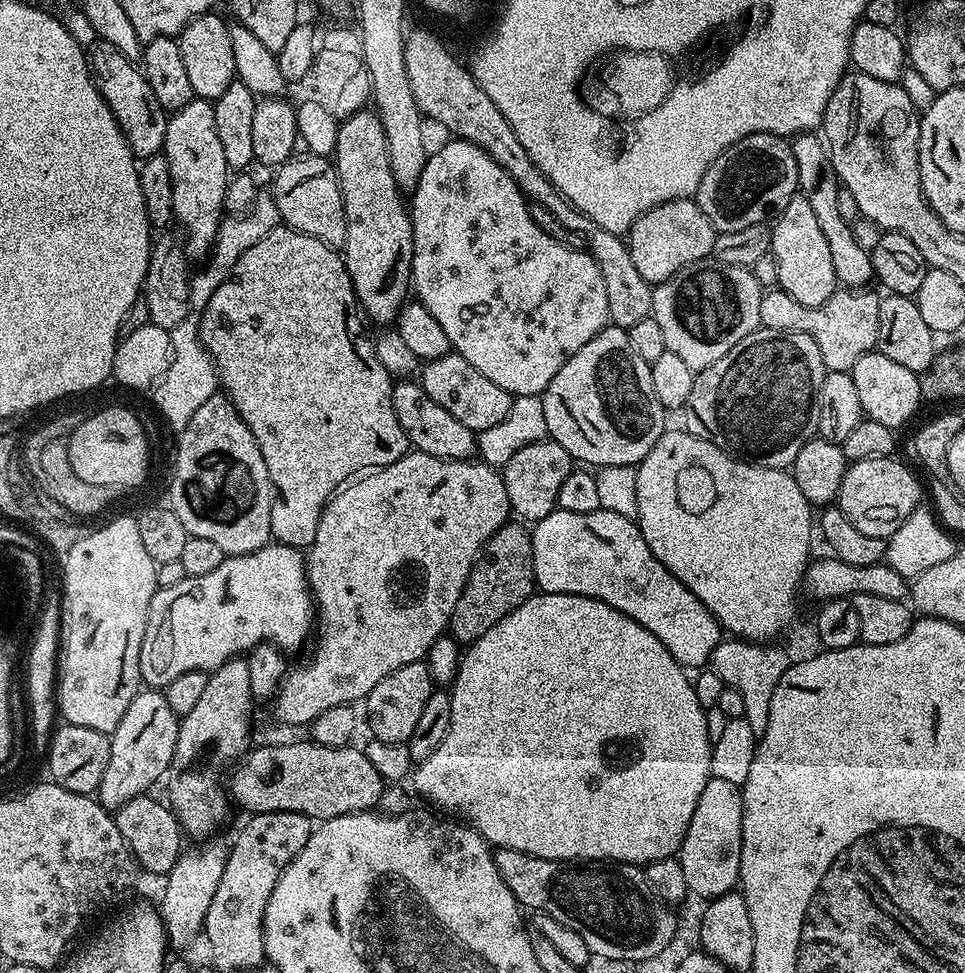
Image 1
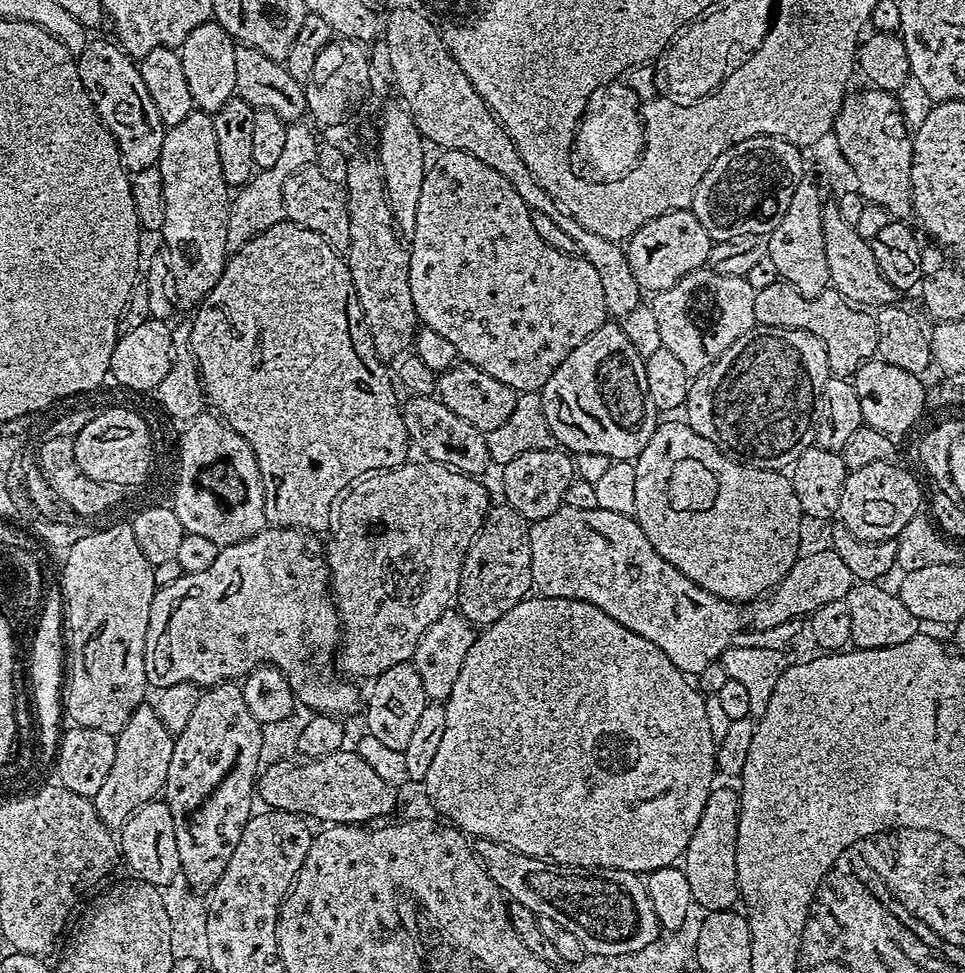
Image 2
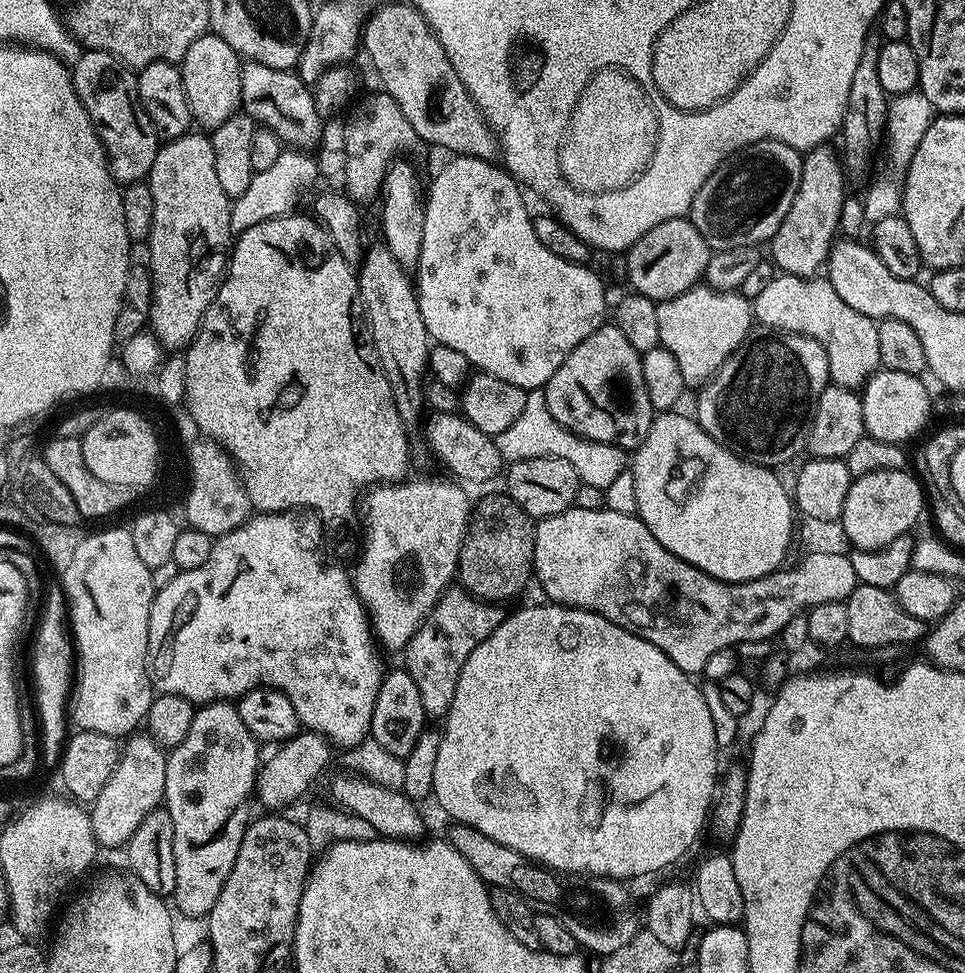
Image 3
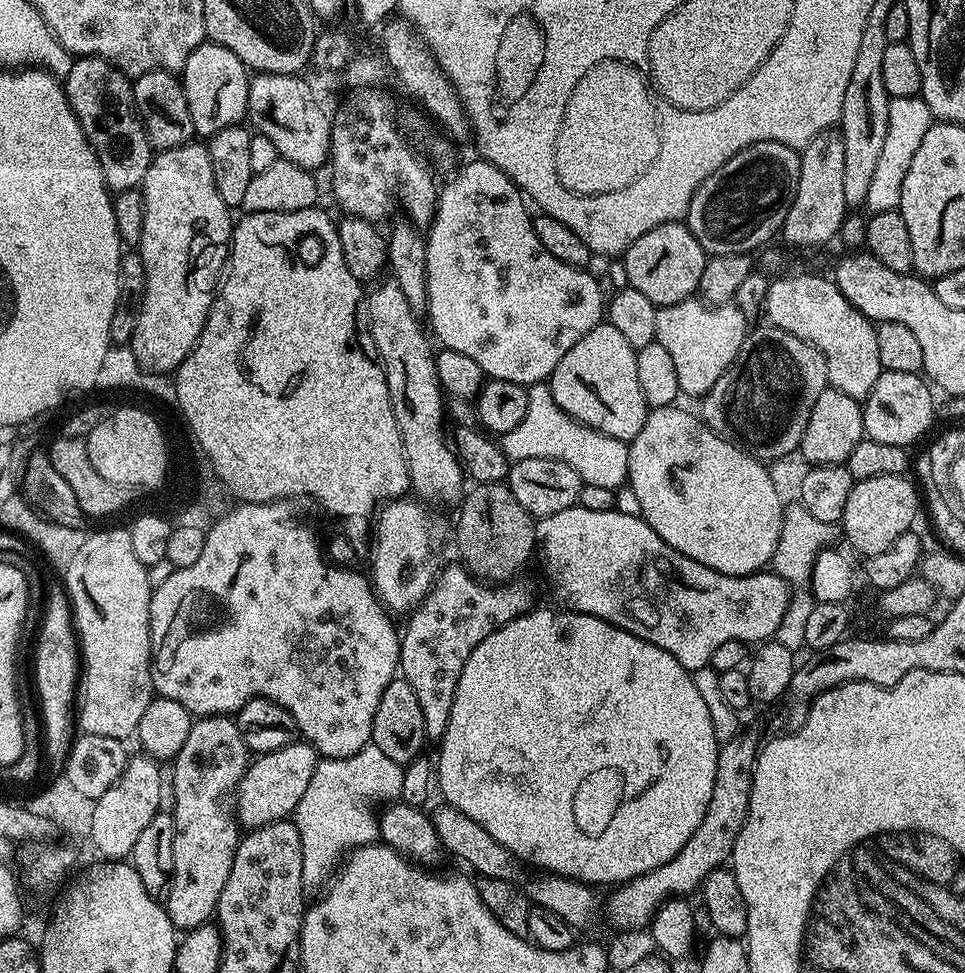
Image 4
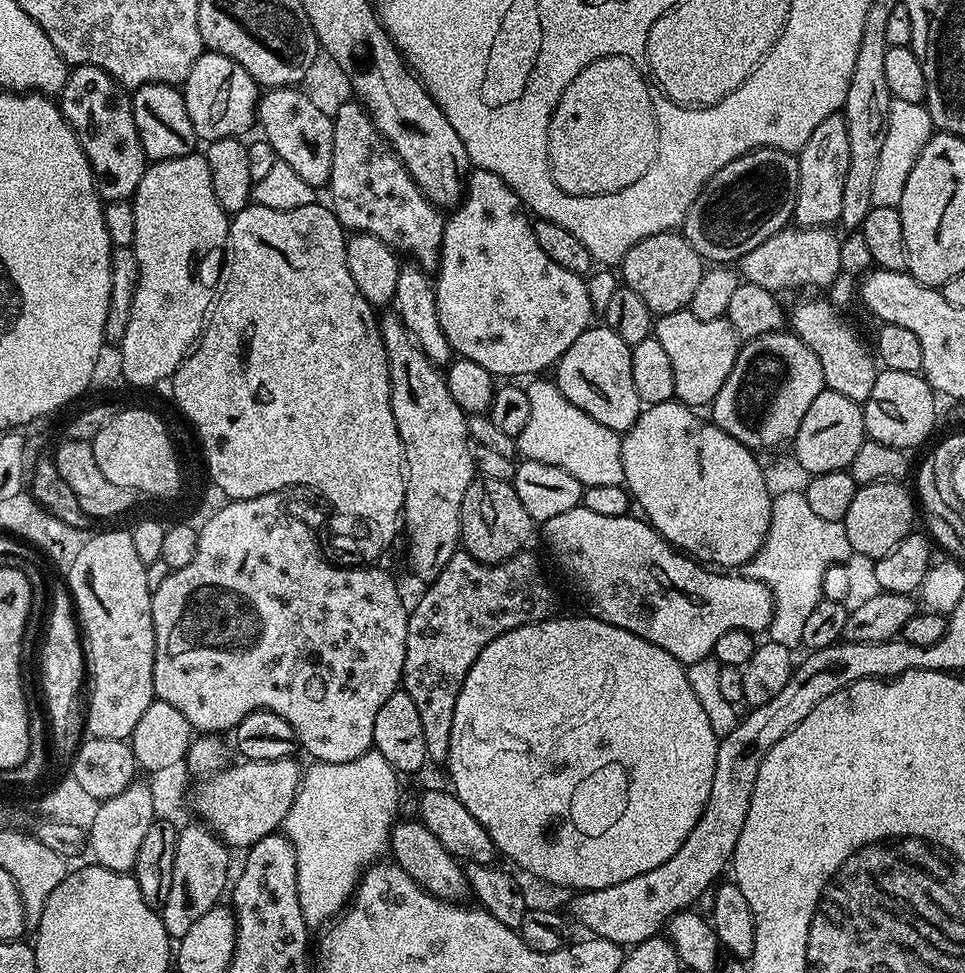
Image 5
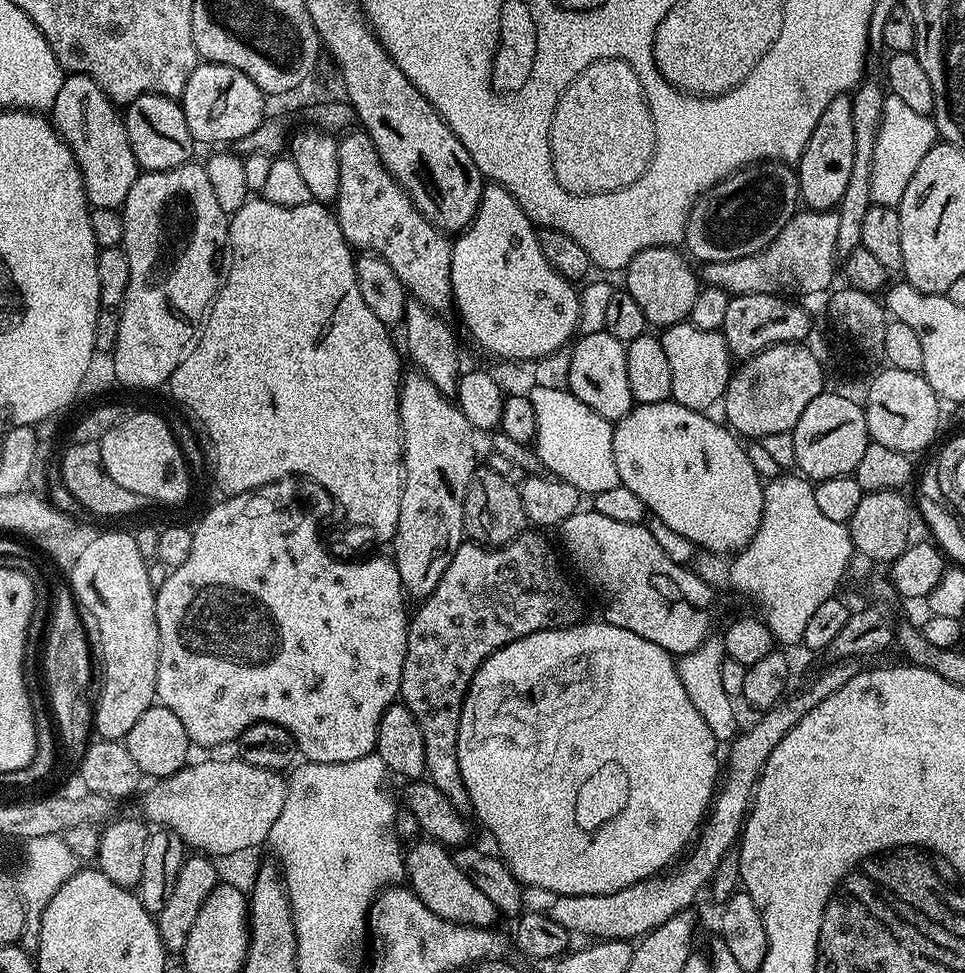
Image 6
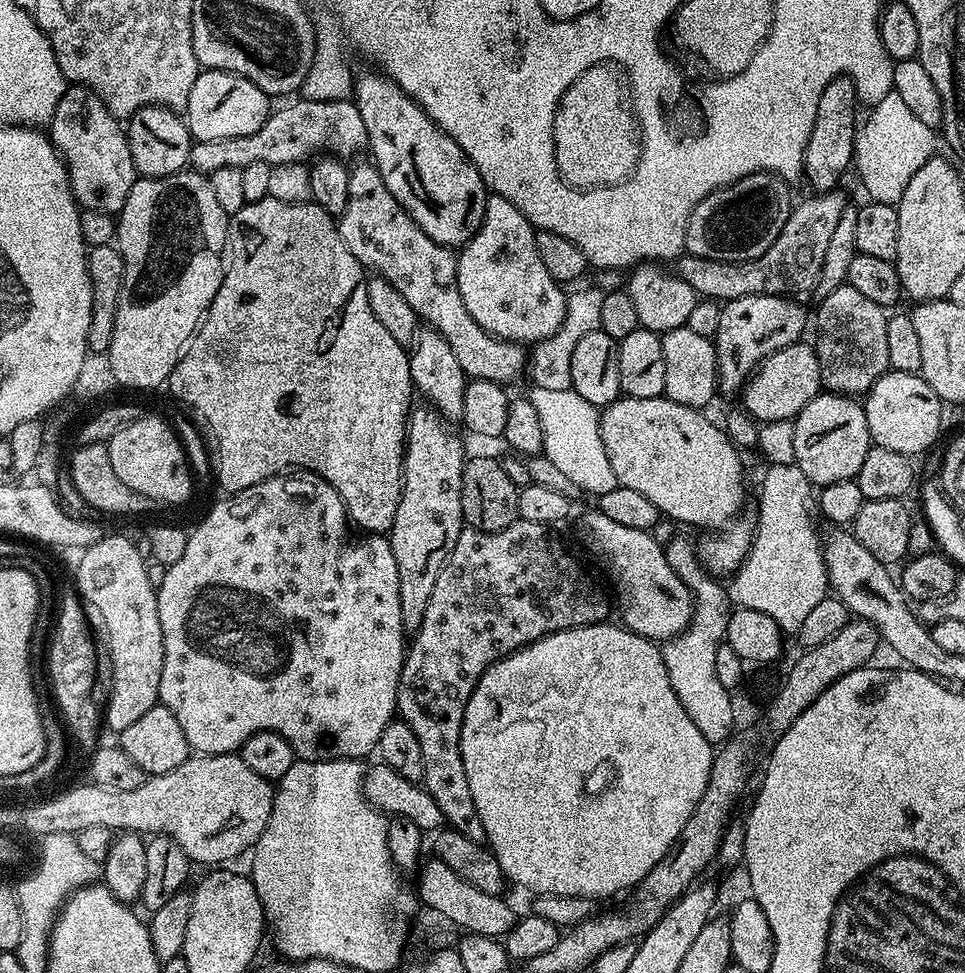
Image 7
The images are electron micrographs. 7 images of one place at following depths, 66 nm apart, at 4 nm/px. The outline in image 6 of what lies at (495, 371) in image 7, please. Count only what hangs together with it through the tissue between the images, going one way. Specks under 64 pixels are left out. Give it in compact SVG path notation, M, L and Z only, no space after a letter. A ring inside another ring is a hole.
M349 131L349 136L339 141L340 181L334 211L342 234L353 249L372 252L390 262L390 270L398 274L405 291L422 301L427 308L433 308L438 313L443 313L444 308L451 309L452 245L449 237L416 209L412 199L404 193L403 186L386 170L368 133L355 131Z

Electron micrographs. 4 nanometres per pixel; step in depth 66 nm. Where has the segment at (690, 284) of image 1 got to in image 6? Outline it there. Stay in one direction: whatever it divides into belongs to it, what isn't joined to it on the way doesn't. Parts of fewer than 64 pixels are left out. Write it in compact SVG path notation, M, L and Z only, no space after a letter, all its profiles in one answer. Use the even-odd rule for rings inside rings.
M685 322L671 324L659 333L659 338L662 350L666 350L666 359L670 361L671 399L702 413L707 413L711 404L719 405L734 371L734 357L729 352L723 331L698 330L698 326Z

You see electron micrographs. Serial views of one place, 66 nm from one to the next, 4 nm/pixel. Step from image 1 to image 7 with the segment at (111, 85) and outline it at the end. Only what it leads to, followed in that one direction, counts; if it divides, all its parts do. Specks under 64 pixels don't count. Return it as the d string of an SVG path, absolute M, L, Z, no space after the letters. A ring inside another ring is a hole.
M65 87L58 110L54 110L50 139L64 161L70 190L81 209L120 213L122 206L126 206L126 198L130 198L138 173L134 158L130 158L127 131L121 121L108 111L102 98L89 88Z

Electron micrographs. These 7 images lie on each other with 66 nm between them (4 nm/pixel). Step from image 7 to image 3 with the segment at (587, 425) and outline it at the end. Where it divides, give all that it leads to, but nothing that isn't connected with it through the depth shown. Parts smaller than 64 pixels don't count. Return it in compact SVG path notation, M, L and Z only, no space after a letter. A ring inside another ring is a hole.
M540 390L528 392L522 415L494 439L498 446L498 454L508 464L526 458L542 458L543 456L566 458L566 462L574 466L581 484L594 486L601 490L610 486L614 478L626 470L625 449L619 448L616 444L583 440L581 436L575 436L574 433L563 428L550 414L550 406L546 406L546 398Z

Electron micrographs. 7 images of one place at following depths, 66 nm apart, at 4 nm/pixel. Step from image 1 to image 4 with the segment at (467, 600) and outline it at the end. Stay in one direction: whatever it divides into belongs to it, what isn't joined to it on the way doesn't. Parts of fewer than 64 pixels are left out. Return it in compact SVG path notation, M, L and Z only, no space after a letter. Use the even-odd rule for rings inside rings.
M507 483L476 484L473 489L460 508L460 525L456 528L459 559L481 582L495 586L515 581L524 563L537 551L536 520L514 498Z

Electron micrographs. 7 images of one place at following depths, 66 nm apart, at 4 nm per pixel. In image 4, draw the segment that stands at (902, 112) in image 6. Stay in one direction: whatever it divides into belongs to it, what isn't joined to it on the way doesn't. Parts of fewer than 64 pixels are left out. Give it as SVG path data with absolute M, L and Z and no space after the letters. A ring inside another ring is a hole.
M907 96L889 99L890 122L886 122L886 142L882 142L882 154L878 157L878 166L874 170L874 178L870 181L870 191L866 193L864 204L869 213L895 212L899 209L902 198L902 182L906 179L906 170L910 170L910 161L914 158L918 146L922 143L922 137L926 130L934 122L930 106L926 106L924 97Z

